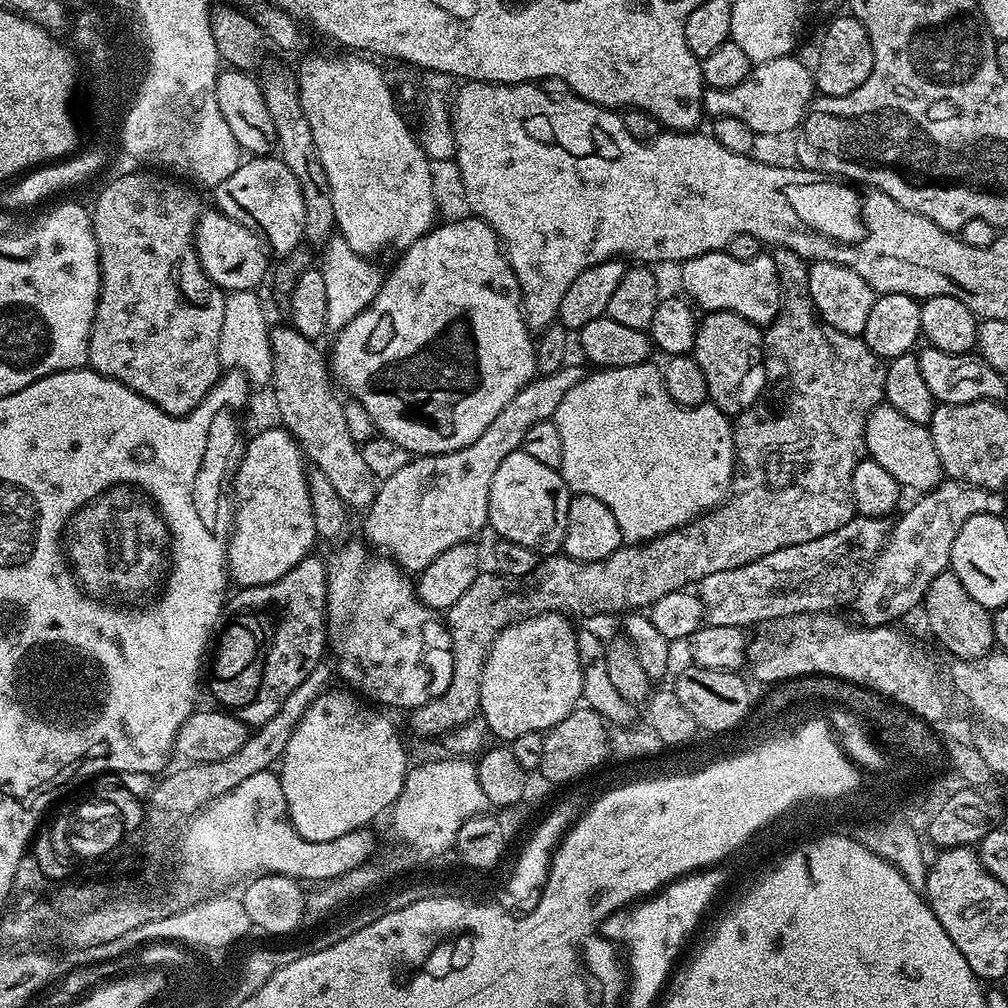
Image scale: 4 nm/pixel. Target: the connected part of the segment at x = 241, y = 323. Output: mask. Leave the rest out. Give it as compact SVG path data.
M255 291L230 292L224 298L222 334L218 338L218 358L221 369L241 372L249 385L271 385L274 358L270 346L270 323L264 313L264 304Z

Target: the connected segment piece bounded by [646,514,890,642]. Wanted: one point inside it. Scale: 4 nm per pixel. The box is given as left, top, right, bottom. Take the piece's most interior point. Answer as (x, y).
(815, 577)

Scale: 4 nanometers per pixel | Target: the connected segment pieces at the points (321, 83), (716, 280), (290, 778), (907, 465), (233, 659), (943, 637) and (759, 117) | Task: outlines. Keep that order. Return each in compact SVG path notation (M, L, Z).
M360 54L344 55L348 56L309 55L300 60L300 105L306 110L306 122L310 122L310 131L314 133L314 146L318 146L318 158L322 158L322 170L326 170L326 179L330 182L336 232L354 254L376 258L387 248L403 250L410 247L437 223L433 165L413 129L412 132L408 129L403 114L396 110L398 100L394 88L388 85L383 70L376 65L379 63Z
M727 250L707 252L683 261L680 280L684 283L687 299L697 309L709 312L733 312L742 314L750 322L767 326L780 313L780 279L774 270L771 255L762 254L750 262L738 262L730 258Z
M326 690L306 710L280 760L280 785L287 800L289 820L307 841L333 841L367 827L395 804L410 766L397 730L378 713L381 711L357 695L332 691Z
M881 402L866 418L866 452L889 472L890 478L900 483L901 489L913 488L916 494L923 494L942 483L940 459L931 431L918 422L910 422L910 418L898 414L887 402Z
M309 554L303 560L292 567L289 572L282 574L282 578L278 578L273 584L263 584L257 588L240 588L237 596L227 601L227 615L232 615L232 621L228 625L223 625L224 633L220 636L220 645L216 648L216 657L212 660L212 681L209 682L208 688L212 691L212 696L217 700L221 709L227 710L232 715L239 718L244 724L249 726L262 726L266 722L270 722L270 718L274 718L274 714L278 714L278 706L282 706L282 702L286 702L286 694L290 694L290 690L295 690L301 682L306 682L306 678L310 674L310 670L314 670L314 666L318 666L325 659L326 645L328 644L328 569L325 561L320 561L316 554Z
M951 570L938 574L938 578L930 582L924 595L923 612L925 618L928 619L928 628L932 631L933 638L950 655L957 656L957 661L982 660L993 651L996 639L992 612L966 591L966 586L958 582L958 578Z
M795 55L779 56L770 62L753 67L751 74L730 90L708 88L704 94L704 110L709 117L729 116L746 122L757 137L780 136L783 132L795 133L804 122L808 106L814 99L814 72Z

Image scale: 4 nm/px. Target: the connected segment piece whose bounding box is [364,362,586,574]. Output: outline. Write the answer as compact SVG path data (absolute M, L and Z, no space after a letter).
M575 362L554 370L554 374L537 375L526 386L522 386L522 390L518 390L518 394L514 394L514 398L510 398L506 406L502 406L501 412L494 417L494 422L490 422L490 426L486 426L486 430L482 430L482 434L478 434L478 438L470 442L470 446L462 446L462 450L453 452L410 458L406 466L402 466L402 470L379 481L376 497L366 509L365 516L368 517L364 520L364 532L368 535L367 543L373 549L381 548L376 550L395 560L405 572L418 574L423 568L430 566L430 562L434 562L434 558L438 558L442 550L475 541L475 536L488 524L490 482L494 482L498 466L502 466L502 462L510 454L520 451L520 443L522 438L526 438L526 430L530 430L530 426L555 417L558 402L562 402L562 398L566 398L566 394L570 394L570 390L574 390L574 386L578 386L585 375L585 369L580 369Z

